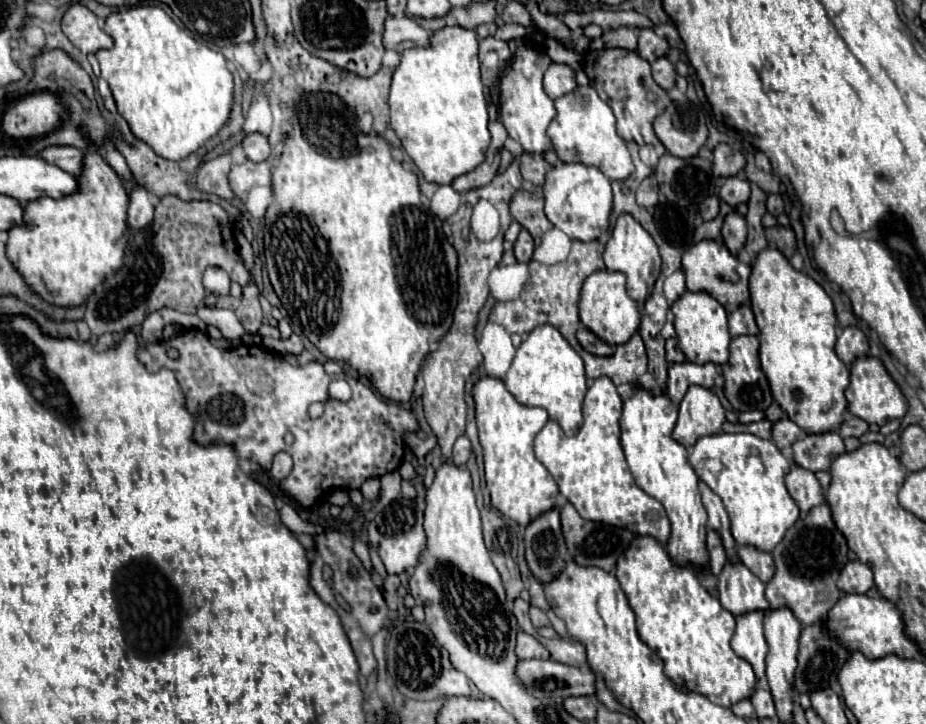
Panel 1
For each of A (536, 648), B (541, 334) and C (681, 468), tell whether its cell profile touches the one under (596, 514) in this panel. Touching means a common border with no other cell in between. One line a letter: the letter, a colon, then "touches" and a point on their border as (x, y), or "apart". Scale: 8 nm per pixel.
A: apart
B: touches (581, 414)
C: touches (634, 478)

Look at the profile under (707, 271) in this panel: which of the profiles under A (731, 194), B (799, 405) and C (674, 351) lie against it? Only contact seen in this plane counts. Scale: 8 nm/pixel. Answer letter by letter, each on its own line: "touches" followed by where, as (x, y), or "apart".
A: apart
B: touches (748, 283)
C: apart

